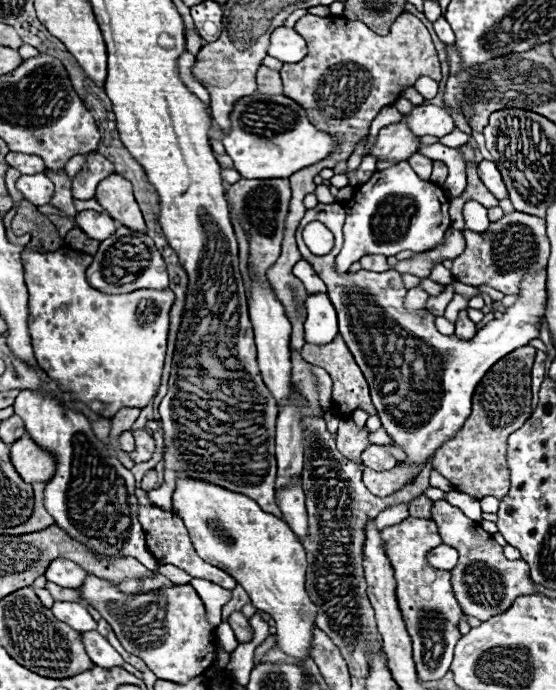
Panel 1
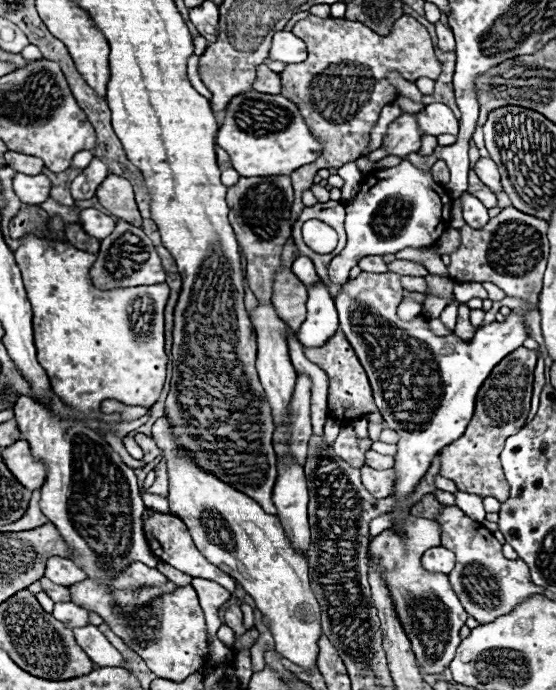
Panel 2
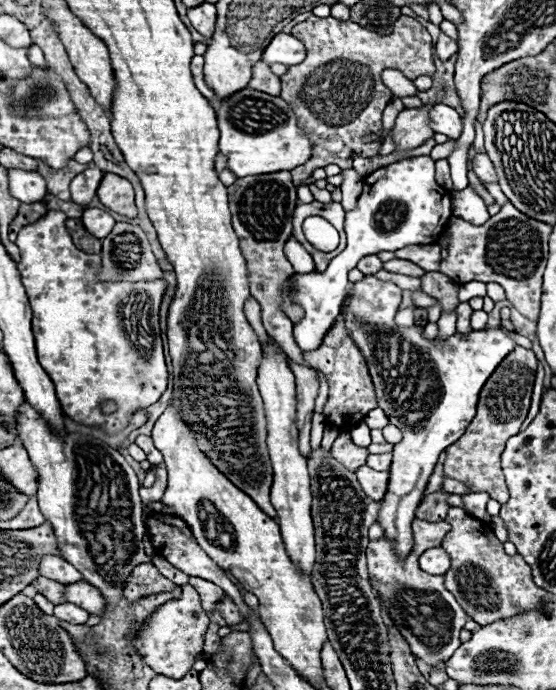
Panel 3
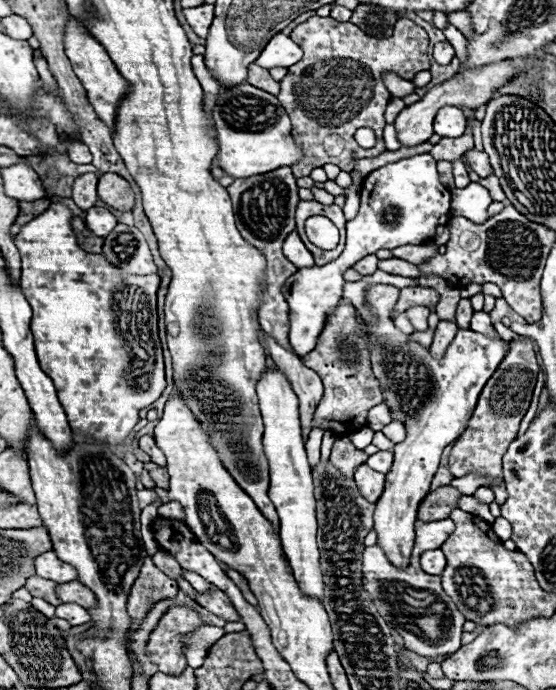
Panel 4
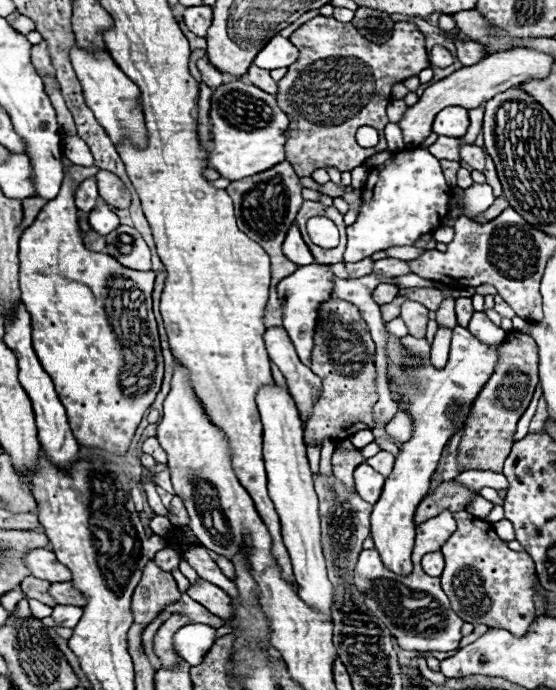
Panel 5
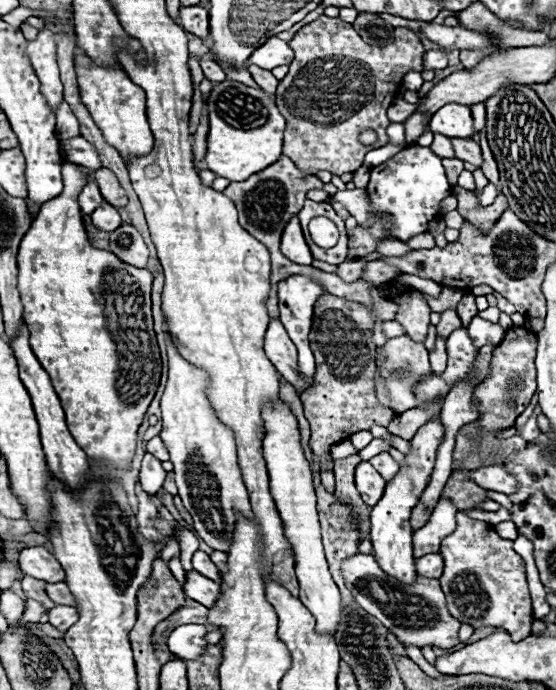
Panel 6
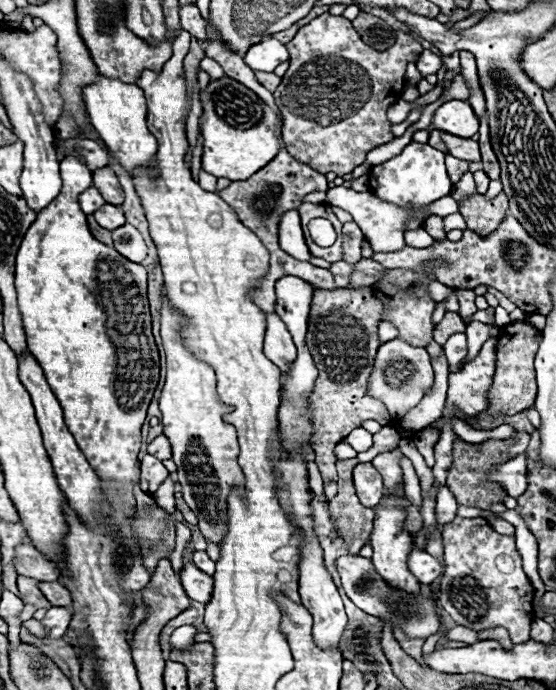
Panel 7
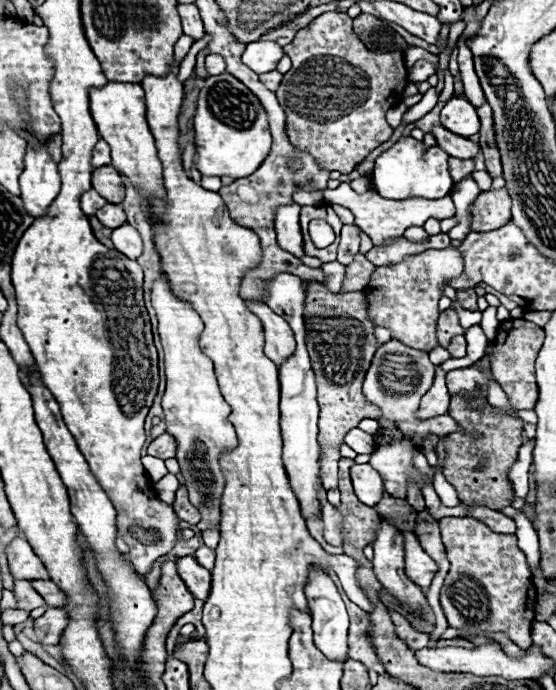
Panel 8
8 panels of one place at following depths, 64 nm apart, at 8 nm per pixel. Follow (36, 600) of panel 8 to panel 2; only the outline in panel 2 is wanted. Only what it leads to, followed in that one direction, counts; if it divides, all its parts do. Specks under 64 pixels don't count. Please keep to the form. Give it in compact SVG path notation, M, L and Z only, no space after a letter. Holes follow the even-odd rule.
M42 578L40 584L42 584L42 590L44 590L54 602L70 602L70 592L68 592L66 586L58 586L58 584L50 582L48 578Z

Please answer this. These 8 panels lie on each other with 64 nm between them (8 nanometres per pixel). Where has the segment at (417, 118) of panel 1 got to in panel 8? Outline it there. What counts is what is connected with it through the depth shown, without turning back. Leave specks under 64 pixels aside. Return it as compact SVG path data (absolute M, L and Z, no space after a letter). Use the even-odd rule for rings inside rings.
M452 98L440 112L440 124L458 136L472 136L480 130L476 108L466 98Z

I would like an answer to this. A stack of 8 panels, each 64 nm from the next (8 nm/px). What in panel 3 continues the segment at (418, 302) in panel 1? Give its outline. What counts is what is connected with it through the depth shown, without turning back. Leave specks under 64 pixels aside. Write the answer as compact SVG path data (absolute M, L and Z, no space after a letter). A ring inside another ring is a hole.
M416 306L398 310L398 314L396 314L396 322L398 322L398 326L402 326L402 328L410 328L410 326L414 326L414 314L412 314L414 308L416 308Z

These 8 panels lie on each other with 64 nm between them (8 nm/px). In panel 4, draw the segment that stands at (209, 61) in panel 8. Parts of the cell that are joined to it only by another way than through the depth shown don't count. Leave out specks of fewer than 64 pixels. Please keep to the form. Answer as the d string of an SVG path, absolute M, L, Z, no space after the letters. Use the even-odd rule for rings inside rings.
M192 56L192 68L194 68L194 74L196 74L204 92L208 92L208 94L218 94L220 92L220 82L212 78L212 74L206 68L202 56Z

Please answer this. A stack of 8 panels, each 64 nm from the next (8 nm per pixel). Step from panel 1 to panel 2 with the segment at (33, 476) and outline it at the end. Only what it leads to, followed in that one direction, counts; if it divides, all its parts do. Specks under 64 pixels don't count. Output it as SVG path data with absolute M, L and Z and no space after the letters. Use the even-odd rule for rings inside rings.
M24 440L14 442L12 446L2 450L2 460L6 462L8 470L26 486L26 490L34 492L42 486L46 478L46 468L42 462L36 462L30 454L30 446Z

